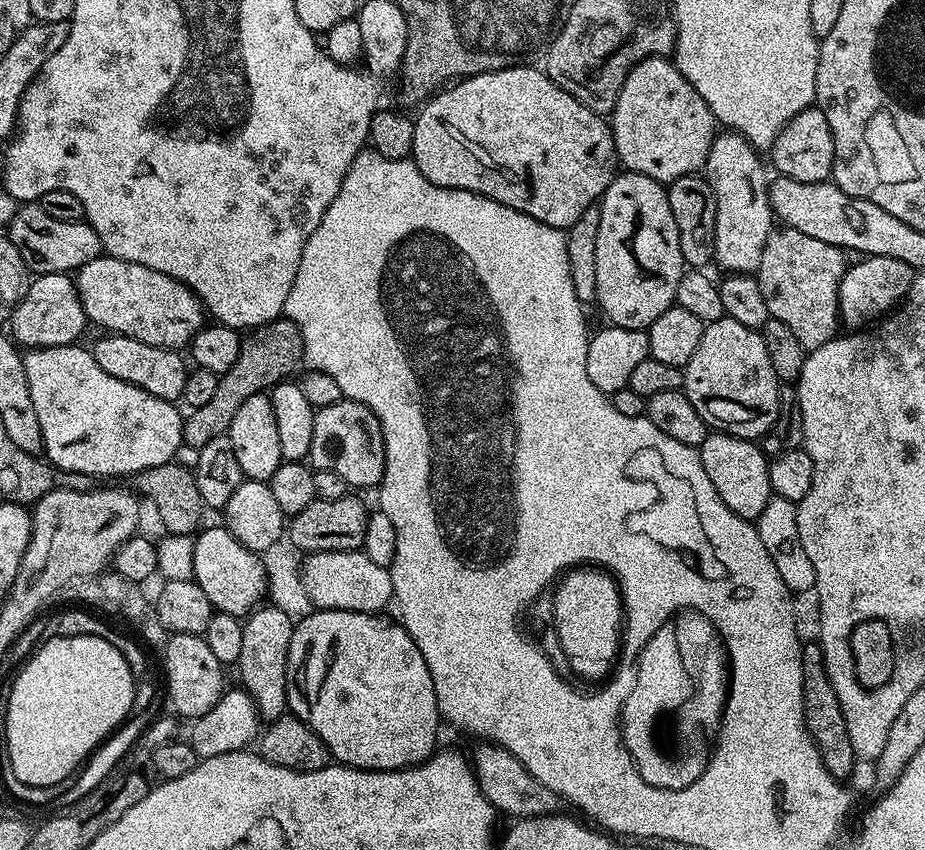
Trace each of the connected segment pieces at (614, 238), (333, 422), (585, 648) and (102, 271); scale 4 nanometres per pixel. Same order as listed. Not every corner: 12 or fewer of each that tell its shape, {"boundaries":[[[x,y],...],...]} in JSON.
{"boundaries":[[[621,171],[598,201],[595,303],[647,330],[686,265],[659,180]],[[366,405],[317,408],[313,469],[349,489],[384,477],[384,435]],[[600,566],[559,577],[550,607],[569,669],[603,681],[622,597]],[[102,254],[75,273],[85,317],[191,345],[206,309],[182,282]]]}

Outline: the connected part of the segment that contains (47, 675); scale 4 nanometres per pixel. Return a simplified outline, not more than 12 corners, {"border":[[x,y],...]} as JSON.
{"border":[[101,636],[45,639],[2,721],[16,779],[63,785],[129,719]]}

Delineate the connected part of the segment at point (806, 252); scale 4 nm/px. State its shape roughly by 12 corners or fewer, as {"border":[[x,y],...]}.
{"border":[[780,226],[754,273],[806,350],[841,327],[844,256]]}

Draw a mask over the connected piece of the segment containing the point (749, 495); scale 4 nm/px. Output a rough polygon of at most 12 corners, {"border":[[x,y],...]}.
{"border":[[712,430],[698,451],[718,498],[755,522],[774,495],[759,443]]}

